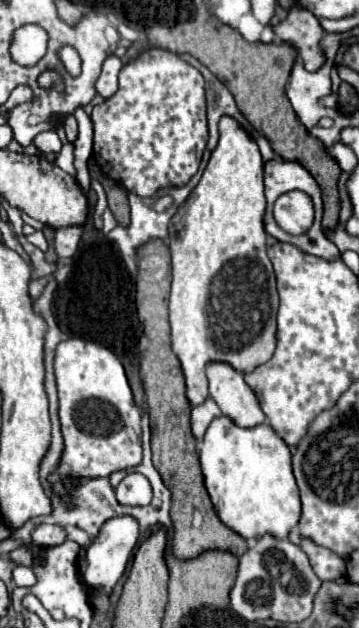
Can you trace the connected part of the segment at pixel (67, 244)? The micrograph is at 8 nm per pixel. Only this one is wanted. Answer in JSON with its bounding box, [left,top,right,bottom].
[54,226,82,258]

